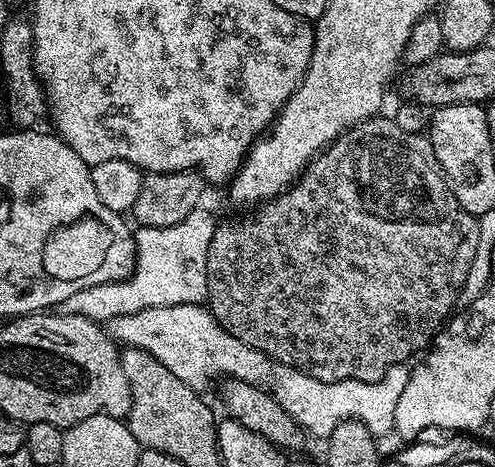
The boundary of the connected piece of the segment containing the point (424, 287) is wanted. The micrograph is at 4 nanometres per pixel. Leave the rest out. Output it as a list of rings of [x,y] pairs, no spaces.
[[[383,117],[368,118],[366,122],[358,122],[352,130],[345,131],[319,157],[311,159],[307,169],[287,191],[270,202],[262,203],[254,212],[248,213],[251,214],[248,218],[240,222],[220,221],[209,244],[207,302],[215,321],[222,324],[225,332],[257,348],[274,362],[297,368],[322,382],[376,382],[387,375],[390,366],[410,363],[415,353],[418,355],[426,351],[456,309],[458,294],[477,253],[479,219],[461,208],[455,191],[451,189],[439,166],[430,137],[426,133],[401,132],[394,120]]]

